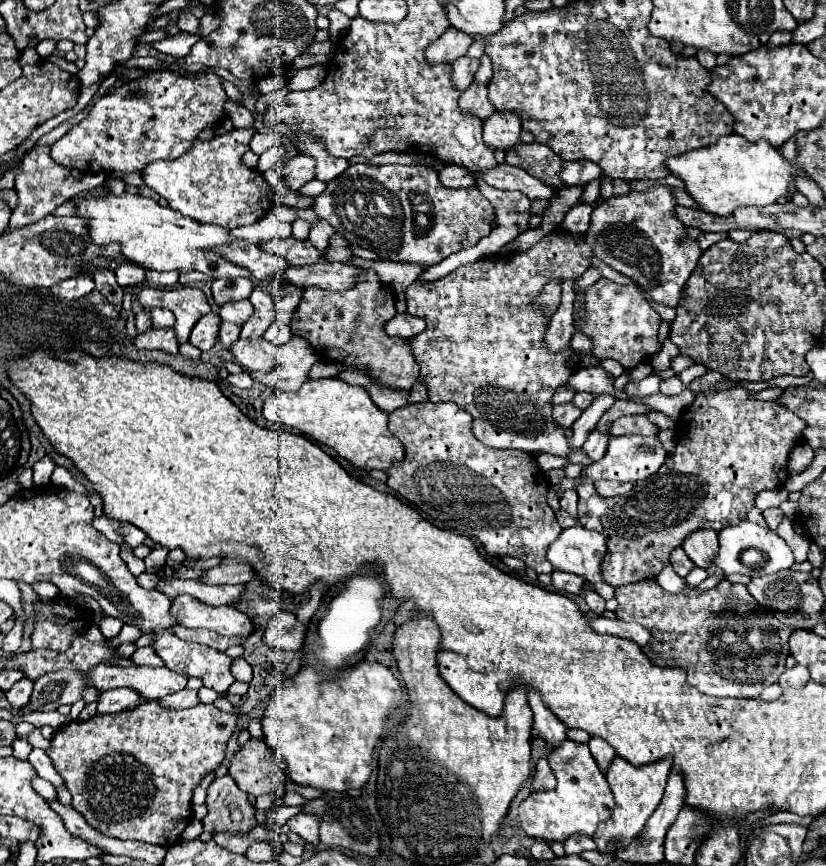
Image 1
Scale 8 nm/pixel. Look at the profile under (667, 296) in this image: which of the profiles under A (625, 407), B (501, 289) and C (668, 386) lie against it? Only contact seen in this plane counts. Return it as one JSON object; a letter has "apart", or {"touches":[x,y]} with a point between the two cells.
{"A":"apart","B":{"touches":[588,246]},"C":"apart"}

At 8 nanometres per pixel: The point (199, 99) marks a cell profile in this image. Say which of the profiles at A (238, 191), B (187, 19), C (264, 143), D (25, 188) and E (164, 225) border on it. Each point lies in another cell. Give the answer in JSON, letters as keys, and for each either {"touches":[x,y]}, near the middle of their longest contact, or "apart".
{"A":{"touches":[171,159]},"B":"apart","C":"apart","D":{"touches":[57,162]},"E":"apart"}

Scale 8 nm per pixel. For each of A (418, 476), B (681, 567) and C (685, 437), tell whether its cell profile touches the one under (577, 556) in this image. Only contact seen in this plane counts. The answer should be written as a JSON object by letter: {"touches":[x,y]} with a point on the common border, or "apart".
{"A":{"touches":[547,550]},"B":"apart","C":{"touches":[598,532]}}

